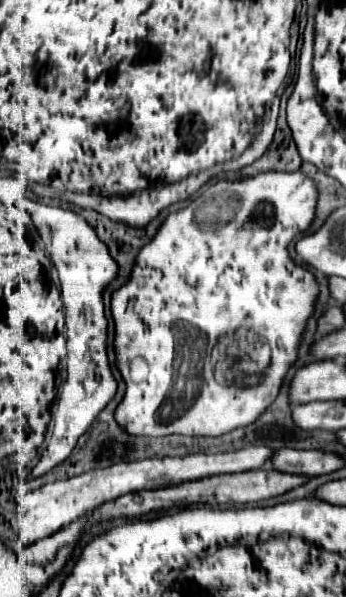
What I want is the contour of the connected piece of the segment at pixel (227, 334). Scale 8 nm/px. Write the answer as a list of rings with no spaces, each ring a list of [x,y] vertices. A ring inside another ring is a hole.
[[[265,171],[255,177],[249,177],[245,181],[218,181],[207,189],[200,197],[191,201],[189,207],[183,211],[177,211],[175,215],[169,215],[153,241],[141,249],[137,255],[137,263],[133,267],[131,279],[113,293],[111,299],[111,313],[115,321],[115,353],[117,353],[117,369],[123,373],[123,379],[127,383],[125,399],[119,403],[115,411],[117,423],[125,427],[131,435],[189,435],[189,437],[217,437],[223,433],[229,433],[237,427],[245,427],[253,423],[277,397],[277,391],[269,391],[265,387],[265,395],[261,395],[261,383],[265,383],[265,375],[269,373],[269,359],[273,359],[273,347],[297,347],[297,339],[301,339],[305,321],[313,313],[313,303],[317,299],[317,281],[315,277],[293,263],[293,259],[287,253],[287,243],[293,235],[307,229],[315,217],[315,203],[317,203],[317,187],[315,183],[305,177],[303,173],[275,173]],[[257,255],[261,255],[261,303],[257,303]]]

